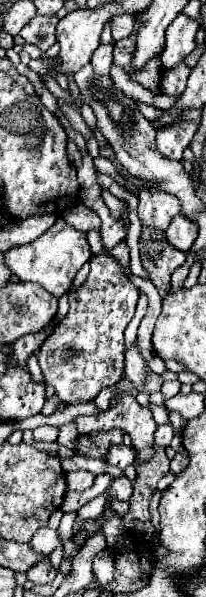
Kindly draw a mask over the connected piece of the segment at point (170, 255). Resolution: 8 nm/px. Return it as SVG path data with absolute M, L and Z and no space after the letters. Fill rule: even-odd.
M145 226L141 230L139 248L141 248L141 264L149 272L151 282L155 284L161 296L167 296L171 274L185 262L187 254L173 248L165 240L163 230L145 228Z

